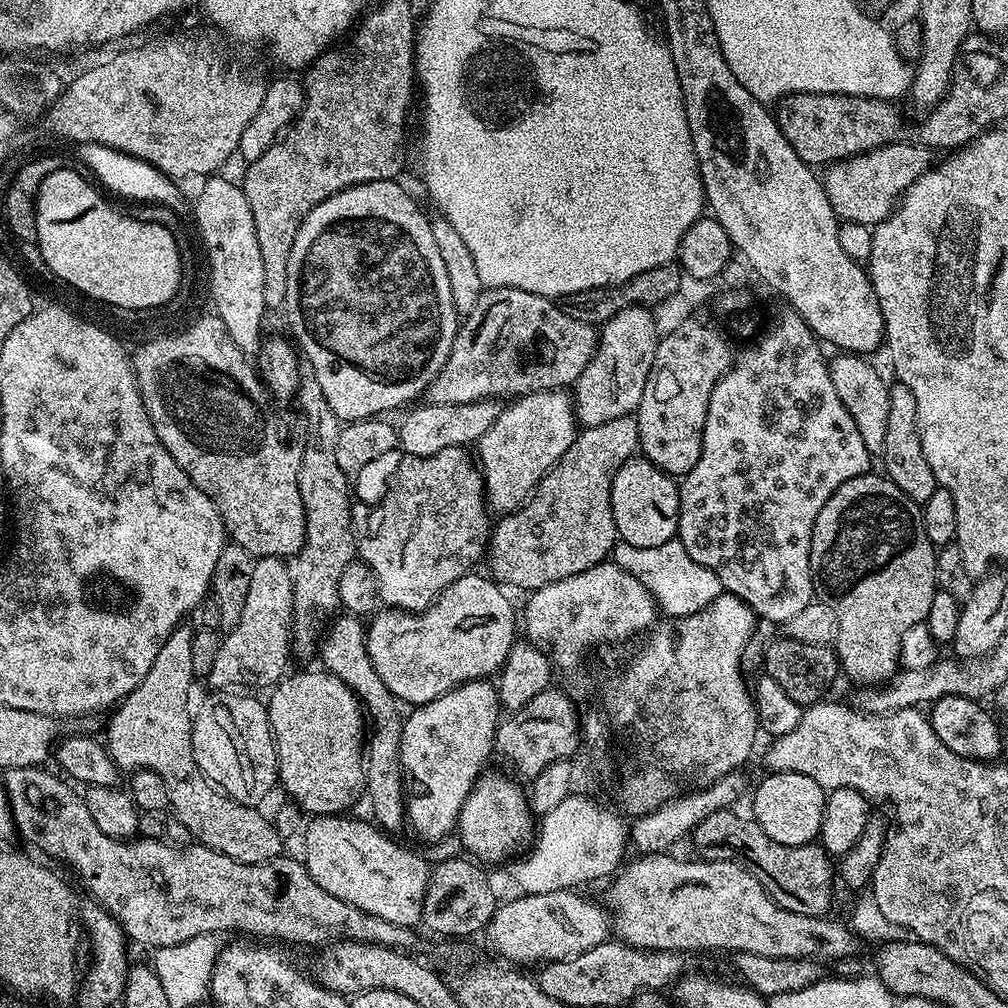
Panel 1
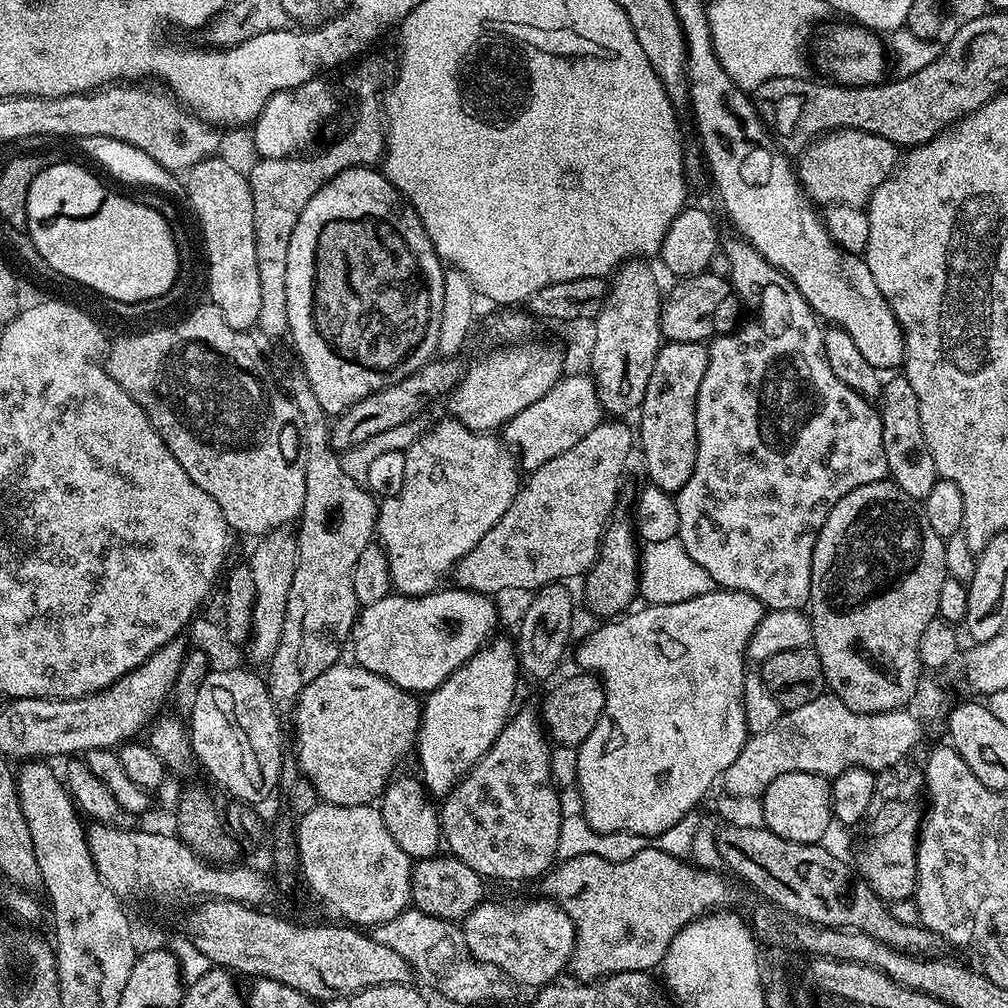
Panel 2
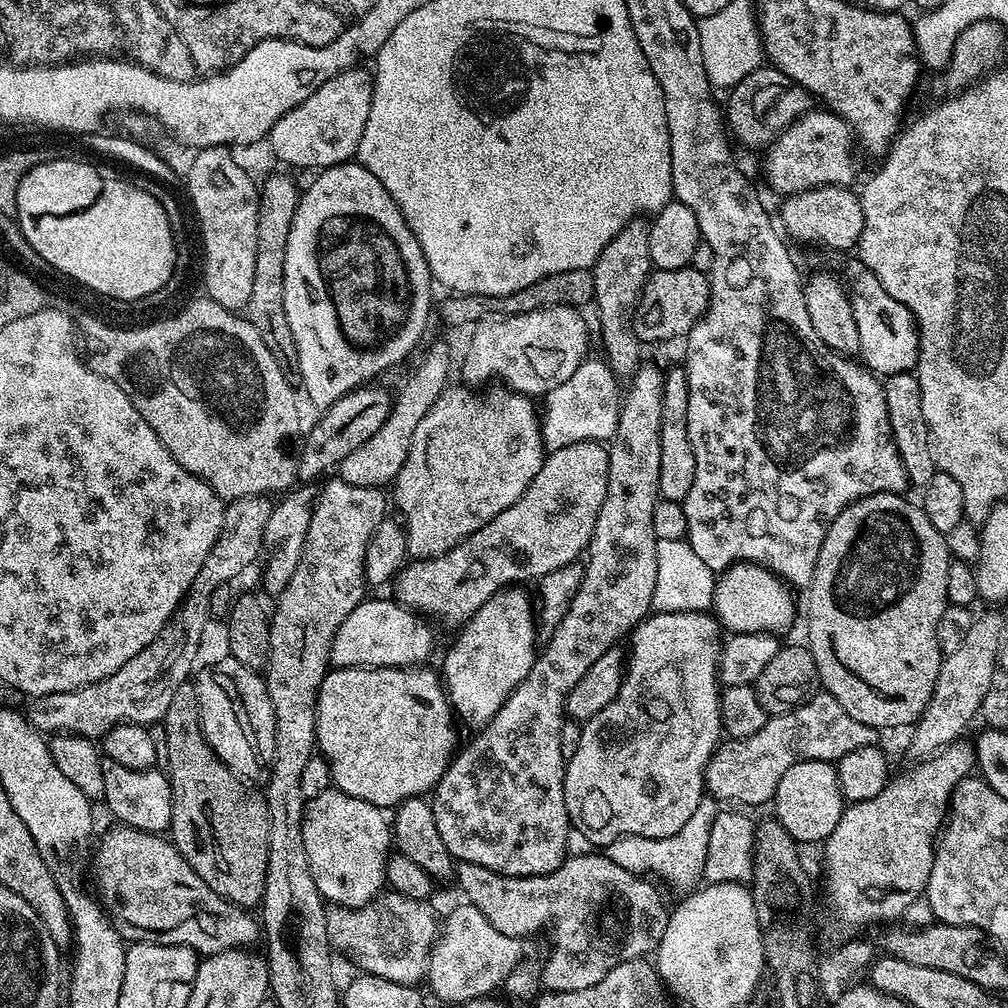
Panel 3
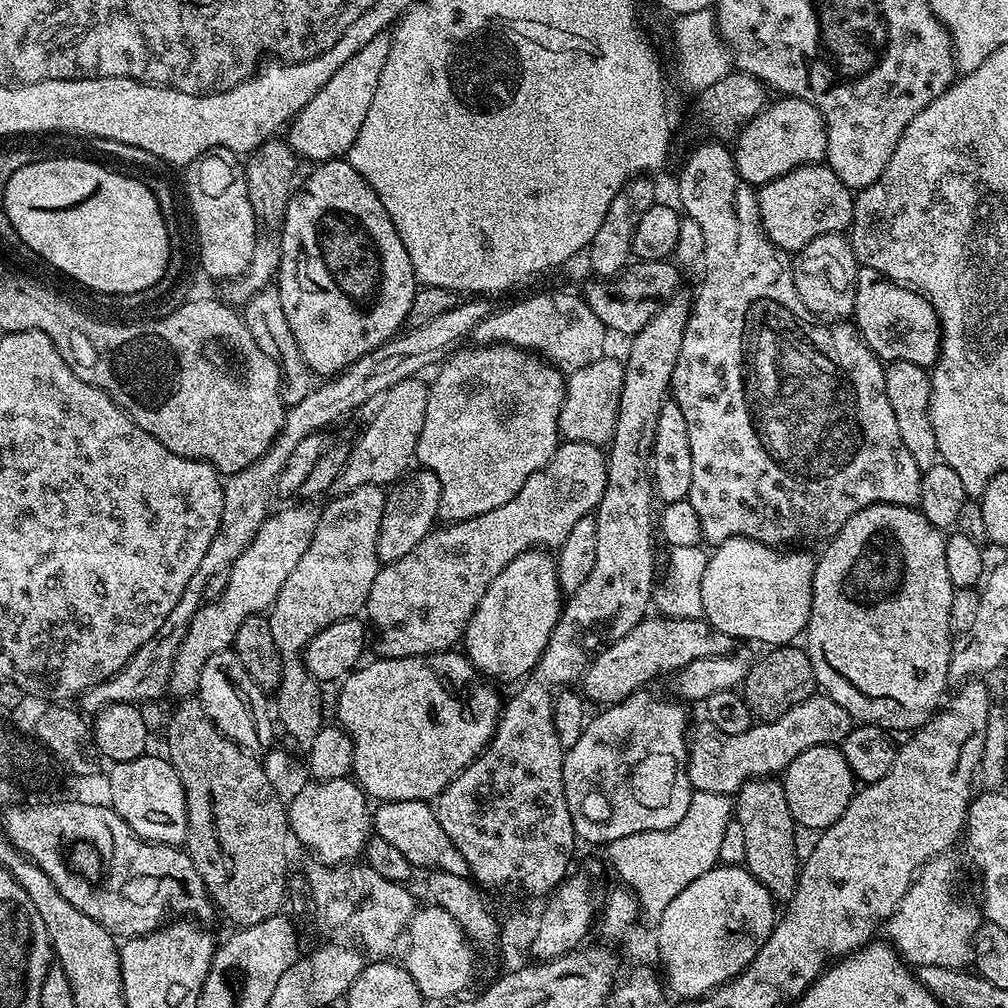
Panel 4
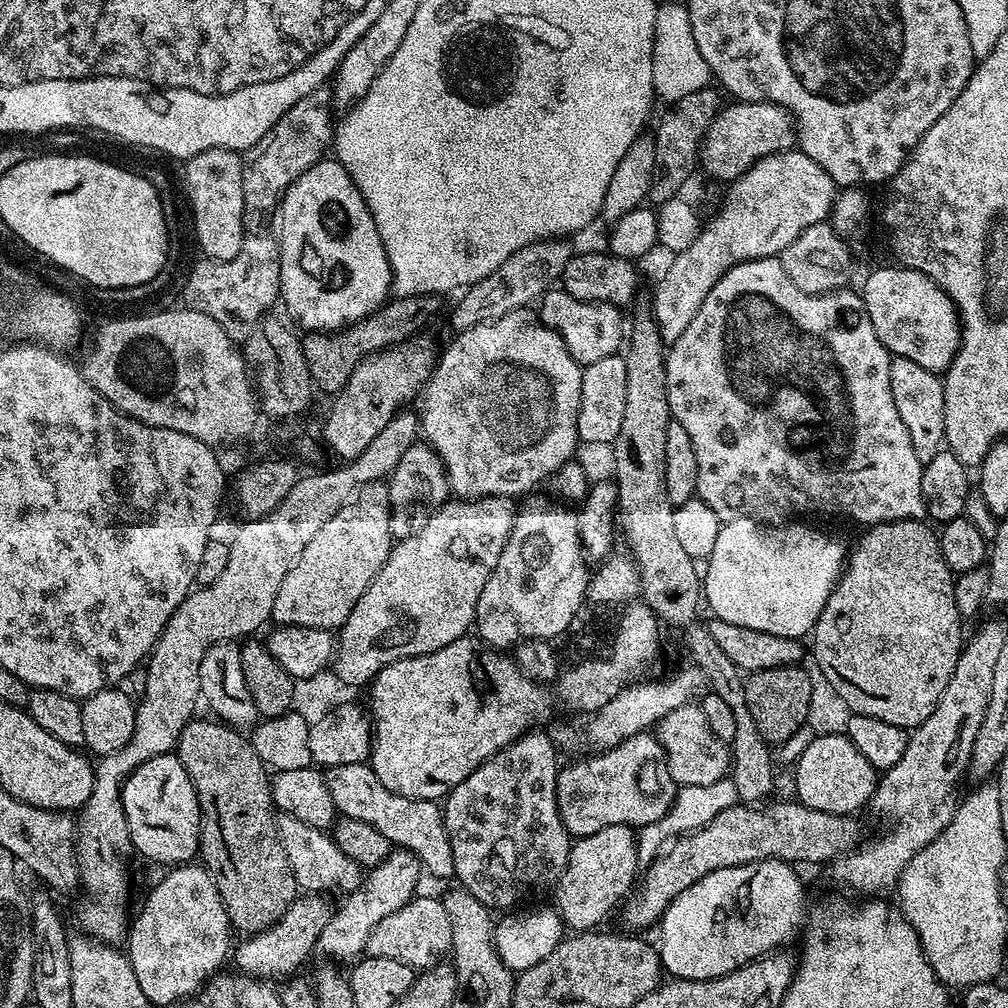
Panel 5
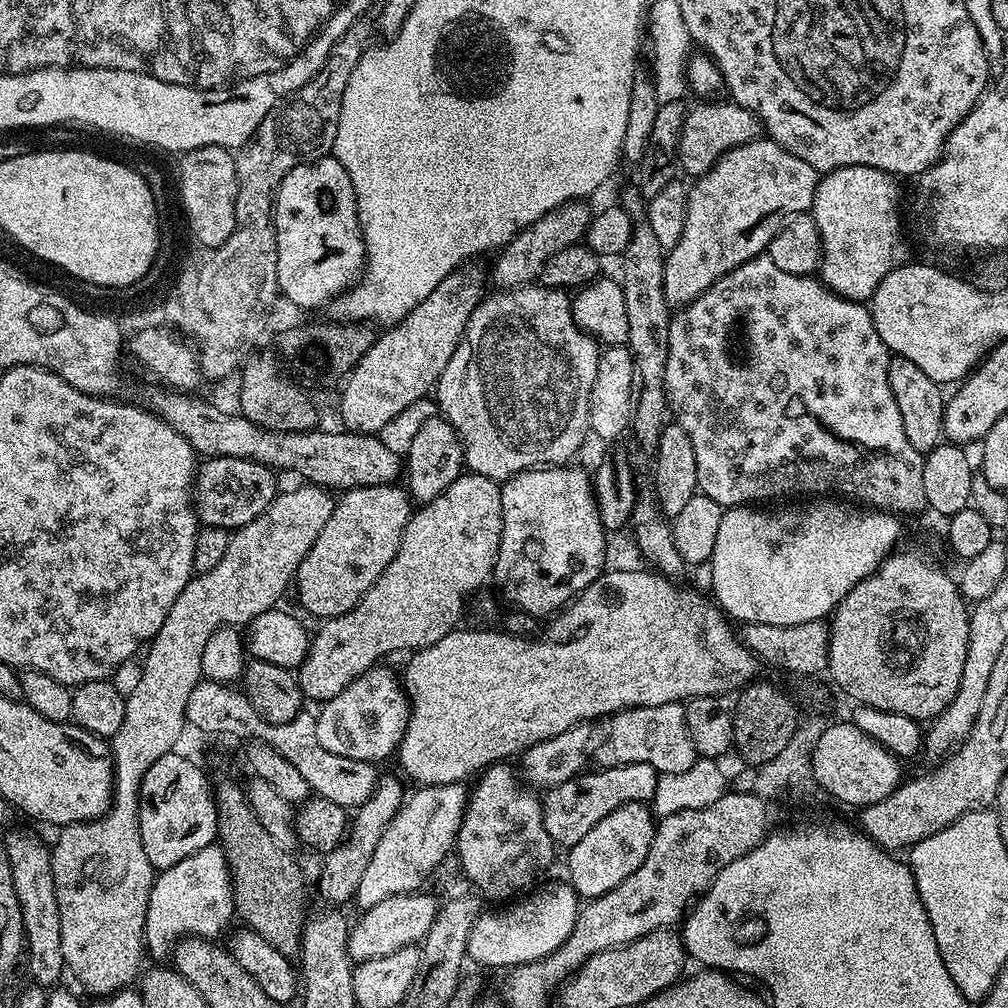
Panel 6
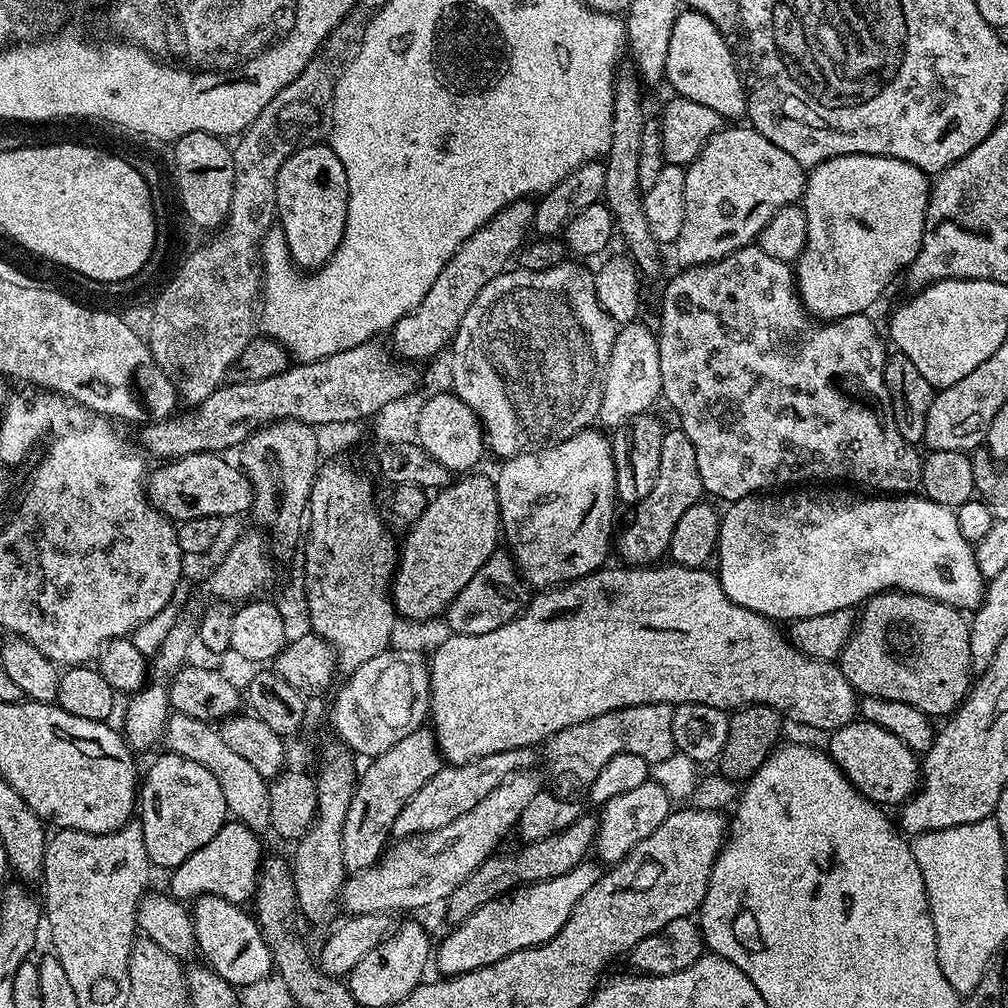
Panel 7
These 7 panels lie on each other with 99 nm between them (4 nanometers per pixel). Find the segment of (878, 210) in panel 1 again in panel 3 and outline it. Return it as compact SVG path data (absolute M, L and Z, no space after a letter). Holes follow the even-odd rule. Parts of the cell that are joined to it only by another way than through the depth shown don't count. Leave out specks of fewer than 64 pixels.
M809 110L798 119L778 139L772 141L763 149L764 155L764 180L769 184L773 193L780 188L793 188L795 192L805 192L811 188L821 188L831 184L851 185L856 176L856 160L852 157L854 152L854 137L852 129L848 127L841 116L835 116L827 110Z

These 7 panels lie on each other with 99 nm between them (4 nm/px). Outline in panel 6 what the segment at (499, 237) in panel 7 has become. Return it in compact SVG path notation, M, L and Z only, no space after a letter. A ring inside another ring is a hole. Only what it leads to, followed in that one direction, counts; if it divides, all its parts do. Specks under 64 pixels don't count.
M469 262L456 268L410 314L381 331L362 354L362 358L344 377L340 392L340 420L349 432L378 434L406 406L427 397L446 370L446 362L463 338L470 314L486 295L486 272Z

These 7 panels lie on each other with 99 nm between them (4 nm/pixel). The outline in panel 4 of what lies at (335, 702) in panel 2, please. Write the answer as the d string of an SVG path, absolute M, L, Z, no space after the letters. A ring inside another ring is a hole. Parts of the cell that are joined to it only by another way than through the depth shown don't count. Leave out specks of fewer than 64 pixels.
M460 650L373 661L344 677L339 685L340 697L336 700L339 727L352 741L351 775L364 789L365 796L376 802L431 801L461 770L483 754L496 732L496 723L500 721L502 696L500 700L497 685L485 678Z

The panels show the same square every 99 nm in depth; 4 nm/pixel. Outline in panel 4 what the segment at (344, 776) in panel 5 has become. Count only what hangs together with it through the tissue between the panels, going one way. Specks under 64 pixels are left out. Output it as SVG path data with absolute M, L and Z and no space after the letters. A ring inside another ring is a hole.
M422 800L383 801L373 811L373 831L375 835L397 847L414 868L436 869L439 872L469 877L471 872L458 848L450 841L449 835L438 822L435 809Z

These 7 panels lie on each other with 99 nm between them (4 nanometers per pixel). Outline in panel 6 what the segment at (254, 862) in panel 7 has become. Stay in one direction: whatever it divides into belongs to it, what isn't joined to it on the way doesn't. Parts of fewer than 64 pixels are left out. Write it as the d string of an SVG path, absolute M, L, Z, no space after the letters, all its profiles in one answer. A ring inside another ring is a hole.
M215 843L206 845L202 850L198 850L194 854L190 854L190 858L182 858L182 862L178 862L174 866L163 869L153 879L152 889L150 890L150 902L146 906L146 926L144 927L144 942L146 945L146 952L149 957L153 956L153 961L160 962L160 960L169 955L170 946L175 945L177 942L189 937L189 936L201 936L203 938L216 938L216 935L227 926L228 923L234 920L234 909L232 907L232 876L228 873L228 863L224 857L224 851L219 848Z

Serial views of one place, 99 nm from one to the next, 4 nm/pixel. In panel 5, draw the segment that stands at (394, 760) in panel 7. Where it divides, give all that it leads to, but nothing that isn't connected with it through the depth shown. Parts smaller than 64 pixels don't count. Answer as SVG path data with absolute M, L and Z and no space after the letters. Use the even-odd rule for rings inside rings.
M304 894L291 904L276 924L272 924L265 932L257 932L245 937L245 940L233 953L237 968L241 973L257 978L268 976L287 977L308 955L316 952L318 934L326 930L326 922L330 922L334 911L329 897L324 894Z

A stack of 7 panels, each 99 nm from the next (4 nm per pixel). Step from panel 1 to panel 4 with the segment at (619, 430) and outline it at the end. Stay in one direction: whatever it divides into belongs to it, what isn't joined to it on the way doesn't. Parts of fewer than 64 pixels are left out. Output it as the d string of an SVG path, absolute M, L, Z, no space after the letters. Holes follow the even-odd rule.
M564 440L555 454L518 490L510 502L498 506L498 510L486 510L486 514L478 514L478 518L458 520L447 526L437 527L429 532L406 558L398 558L398 562L383 565L380 573L374 578L370 586L366 613L367 623L376 627L377 657L385 660L406 658L407 656L431 656L434 652L446 652L455 649L464 639L464 631L478 606L482 602L482 594L518 558L520 554L529 550L536 550L543 546L548 550L559 549L562 542L566 542L566 534L570 534L578 523L578 518L591 516L604 493L608 481L608 465L603 451L595 444Z

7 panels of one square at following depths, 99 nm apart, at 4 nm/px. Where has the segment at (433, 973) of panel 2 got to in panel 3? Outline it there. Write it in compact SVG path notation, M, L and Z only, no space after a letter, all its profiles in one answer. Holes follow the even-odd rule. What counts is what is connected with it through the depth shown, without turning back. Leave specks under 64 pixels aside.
M391 890L385 891L367 904L365 908L333 907L328 912L328 943L337 953L345 952L361 973L386 978L399 984L419 985L428 975L428 959L438 935L438 916L428 900L406 898Z

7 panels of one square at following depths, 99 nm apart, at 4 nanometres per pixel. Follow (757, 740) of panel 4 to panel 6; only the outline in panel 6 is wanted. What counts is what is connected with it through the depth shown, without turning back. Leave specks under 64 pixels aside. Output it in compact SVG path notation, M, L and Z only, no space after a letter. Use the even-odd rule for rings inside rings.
M683 703L626 708L611 717L607 724L608 729L605 730L600 745L598 740L594 748L594 760L597 760L600 768L613 768L619 764L648 764L659 775L665 776L666 774L682 774L682 770L690 770L690 766L696 764L698 753L694 742L690 742L690 734L686 730Z

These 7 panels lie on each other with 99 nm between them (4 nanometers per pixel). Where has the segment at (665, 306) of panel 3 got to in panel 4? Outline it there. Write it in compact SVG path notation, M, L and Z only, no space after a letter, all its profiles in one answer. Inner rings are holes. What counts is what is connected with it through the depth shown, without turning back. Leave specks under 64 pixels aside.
M641 260L629 263L627 269L619 276L611 278L592 278L582 291L582 299L588 303L590 310L604 324L609 333L621 332L625 338L636 335L666 300L677 295L680 284L681 269L675 263L663 260Z

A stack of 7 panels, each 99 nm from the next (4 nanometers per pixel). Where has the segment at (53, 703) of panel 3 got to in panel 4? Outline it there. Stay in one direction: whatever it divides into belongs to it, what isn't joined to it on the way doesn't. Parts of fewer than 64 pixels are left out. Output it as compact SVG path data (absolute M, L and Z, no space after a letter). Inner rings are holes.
M487 299L465 300L468 300L465 304L464 301L458 302L454 310L448 310L446 314L426 322L426 326L401 331L370 354L358 358L358 362L345 368L340 375L317 383L306 394L306 398L302 398L302 402L291 405L285 411L282 430L276 435L266 454L262 454L262 458L246 466L246 470L233 472L223 481L222 522L218 526L218 534L214 542L210 542L210 550L202 558L198 570L194 570L194 578L186 582L186 590L182 590L182 598L178 598L174 610L166 614L166 622L158 626L154 638L150 638L150 642L143 644L130 658L130 662L126 662L126 666L118 670L118 674L114 674L106 682L94 686L79 697L79 707L85 713L95 714L108 704L144 706L147 700L156 700L160 695L168 692L168 679L170 670L174 666L174 658L178 654L178 646L182 646L182 638L186 638L186 630L190 630L193 614L197 612L201 604L205 603L206 582L210 582L213 574L227 572L238 558L238 554L242 554L242 550L246 550L246 546L254 542L254 534L258 534L258 530L273 511L272 495L274 497L277 495L280 475L282 470L286 470L286 458L294 454L294 446L298 446L298 442L302 442L302 438L306 438L311 432L328 430L335 420L350 415L355 408L362 407L367 400L375 401L383 396L386 390L390 390L390 386L398 386L398 382L419 377L420 371L430 367L431 364L433 366L443 364L471 337L478 322L482 322L489 316L490 306L484 301Z

